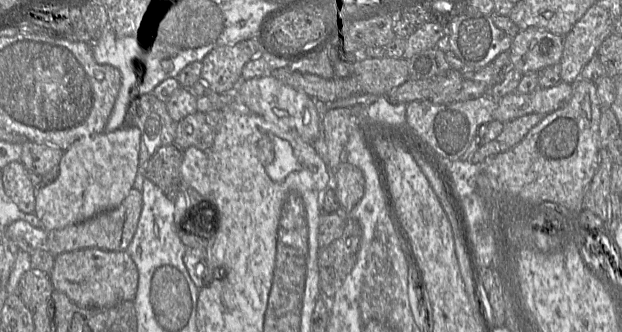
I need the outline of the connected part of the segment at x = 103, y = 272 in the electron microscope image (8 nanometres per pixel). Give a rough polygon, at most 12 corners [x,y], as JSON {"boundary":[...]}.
{"boundary":[[86,248],[55,257],[54,290],[83,308],[133,301],[126,251]]}

